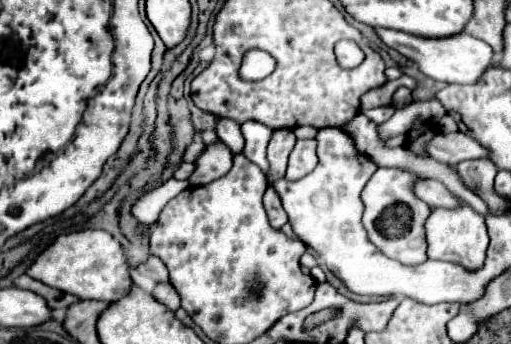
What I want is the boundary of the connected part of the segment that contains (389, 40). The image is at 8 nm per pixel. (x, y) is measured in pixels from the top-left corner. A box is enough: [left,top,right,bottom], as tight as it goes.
[374,29,492,83]

